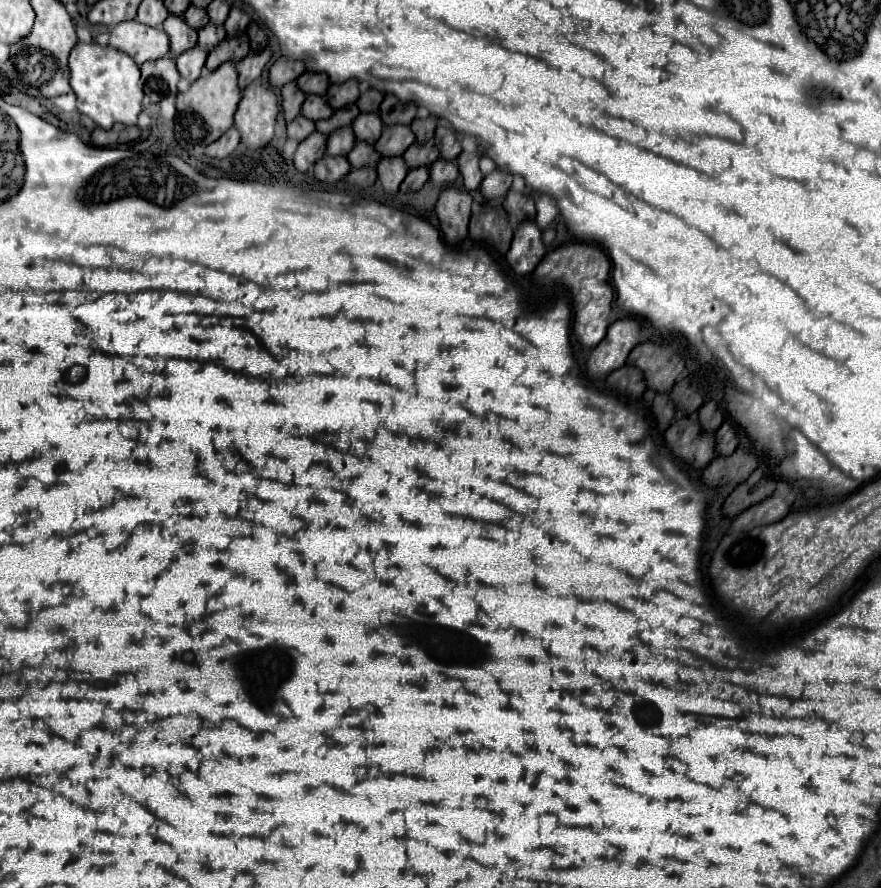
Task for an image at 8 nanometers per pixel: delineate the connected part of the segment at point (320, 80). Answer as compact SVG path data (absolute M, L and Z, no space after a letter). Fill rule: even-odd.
M304 72L298 78L298 86L302 86L302 90L306 94L318 94L324 96L328 86L330 86L330 78L324 72Z

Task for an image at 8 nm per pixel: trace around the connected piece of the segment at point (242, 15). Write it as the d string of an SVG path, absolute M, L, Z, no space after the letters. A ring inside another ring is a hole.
M232 6L230 14L228 14L226 22L224 22L228 36L234 36L238 32L244 32L246 26L248 26L248 22L250 22L250 16L244 10L240 10L238 6Z

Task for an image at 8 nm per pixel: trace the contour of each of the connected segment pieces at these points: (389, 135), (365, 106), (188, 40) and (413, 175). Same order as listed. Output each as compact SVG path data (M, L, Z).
M394 124L394 126L386 126L382 130L382 136L380 136L380 144L376 142L376 150L386 156L402 156L408 146L416 140L414 132L410 130L410 126L404 126L404 124Z
M368 88L368 90L364 90L364 92L360 94L360 98L358 98L358 108L360 108L362 112L376 112L382 100L384 100L384 94L382 94L380 90Z
M170 14L166 20L164 20L164 26L166 34L170 36L170 52L174 56L182 54L184 50L196 46L198 42L198 32L186 24L186 20L182 16L176 16L176 14Z
M420 166L420 168L412 168L412 170L408 172L408 176L404 178L404 182L402 182L400 190L402 190L402 192L420 190L428 178L430 178L430 174L428 174L428 168L426 168L426 166Z

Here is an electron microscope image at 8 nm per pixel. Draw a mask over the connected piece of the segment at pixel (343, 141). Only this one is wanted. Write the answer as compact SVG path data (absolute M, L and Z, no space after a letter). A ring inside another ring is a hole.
M344 126L328 136L328 154L330 156L348 156L356 142L356 134L352 126Z

